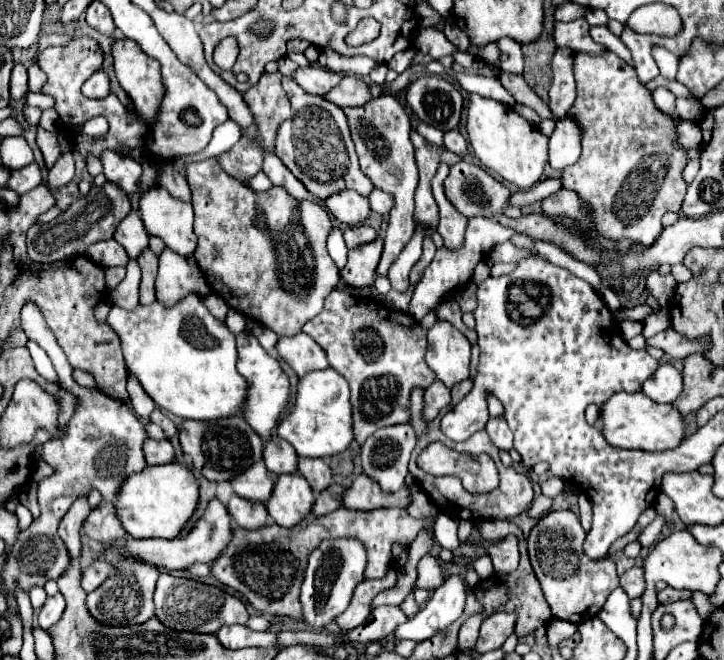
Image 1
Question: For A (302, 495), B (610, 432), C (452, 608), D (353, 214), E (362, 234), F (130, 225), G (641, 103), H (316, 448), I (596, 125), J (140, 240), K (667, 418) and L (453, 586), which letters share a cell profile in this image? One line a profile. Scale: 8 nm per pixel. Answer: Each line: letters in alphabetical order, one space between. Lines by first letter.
A
B K
C L
D
E
F J
G I
H

